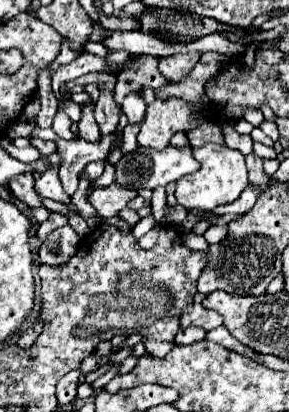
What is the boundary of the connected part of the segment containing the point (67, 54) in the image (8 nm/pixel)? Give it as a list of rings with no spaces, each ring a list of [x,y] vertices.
[[[62,39],[61,51],[54,62],[50,65],[52,75],[61,65],[65,65],[78,58],[82,52],[72,50],[70,42],[67,39]]]

